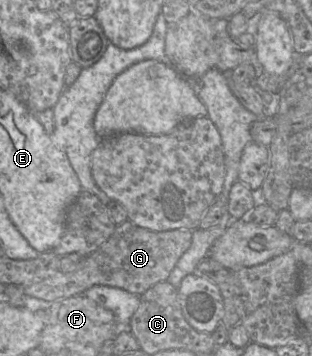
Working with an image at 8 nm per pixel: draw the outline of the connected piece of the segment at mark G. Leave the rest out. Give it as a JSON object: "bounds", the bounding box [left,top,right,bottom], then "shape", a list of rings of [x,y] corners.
{"bounds":[20,219,191,302],"shape":[[[128,219],[118,224],[113,234],[102,245],[69,271],[59,271],[42,280],[20,286],[27,296],[49,302],[84,295],[89,288],[98,285],[120,288],[141,296],[153,285],[167,281],[191,242],[191,230],[153,231],[137,226]]]}

